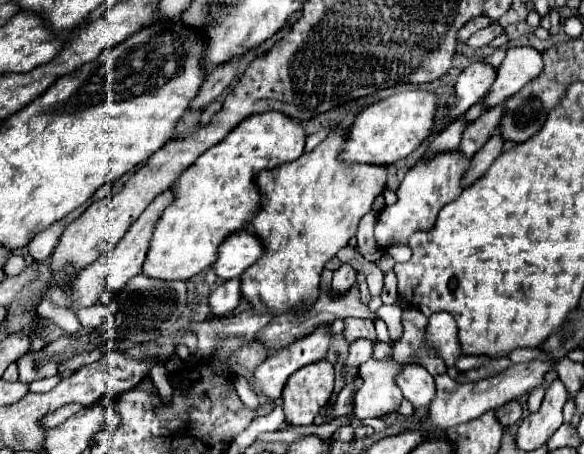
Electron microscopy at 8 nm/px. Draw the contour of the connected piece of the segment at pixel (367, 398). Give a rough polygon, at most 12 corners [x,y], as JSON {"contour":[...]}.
{"contour":[[369,358],[359,366],[363,386],[357,418],[397,412],[397,374],[407,364]]}

